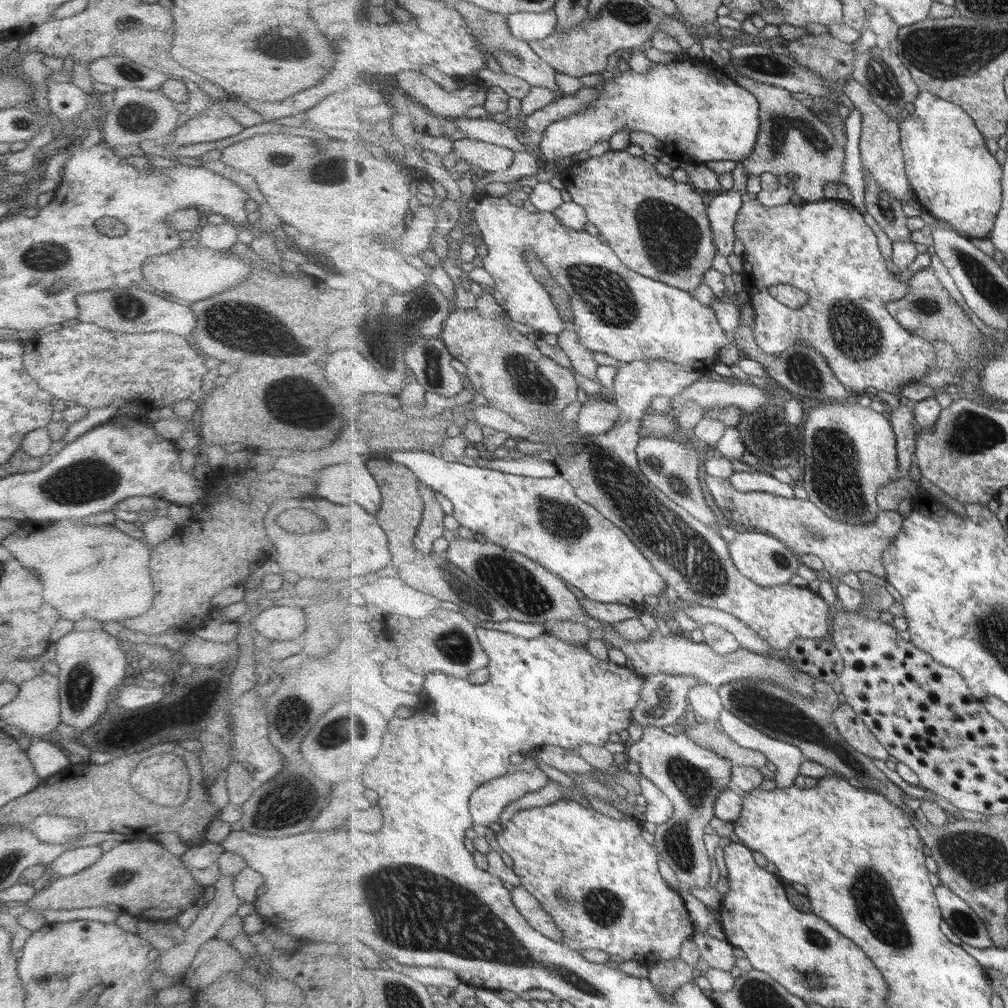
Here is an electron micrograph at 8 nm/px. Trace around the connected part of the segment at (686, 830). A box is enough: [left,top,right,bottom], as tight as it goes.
[628,726,733,888]

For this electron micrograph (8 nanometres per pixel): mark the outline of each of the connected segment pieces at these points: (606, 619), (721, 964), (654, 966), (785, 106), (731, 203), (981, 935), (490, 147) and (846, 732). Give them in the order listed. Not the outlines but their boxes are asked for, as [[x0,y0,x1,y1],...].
[[577,589,643,624],[694,930,735,972],[647,957,692,1000],[729,68,845,203],[709,189,745,256],[935,885,994,949],[453,137,515,173],[832,702,891,761]]

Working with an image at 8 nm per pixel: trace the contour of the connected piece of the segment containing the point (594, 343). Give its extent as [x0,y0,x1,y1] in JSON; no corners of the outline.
[473,195,731,372]

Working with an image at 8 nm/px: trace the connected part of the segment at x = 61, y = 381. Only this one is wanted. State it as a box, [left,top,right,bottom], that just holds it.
[22,322,208,409]

